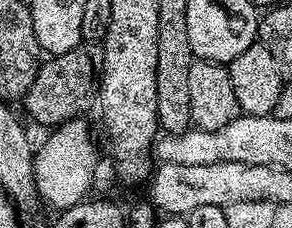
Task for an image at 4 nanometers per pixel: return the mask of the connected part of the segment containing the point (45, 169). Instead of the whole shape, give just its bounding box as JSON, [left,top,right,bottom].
[34,117,95,211]

